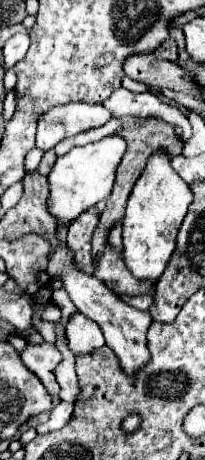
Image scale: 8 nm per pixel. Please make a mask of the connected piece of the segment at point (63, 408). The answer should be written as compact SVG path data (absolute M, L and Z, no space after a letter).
M61 401L59 405L51 411L50 419L37 427L39 433L47 433L52 430L59 430L64 427L70 420L73 412L73 405L66 401Z

